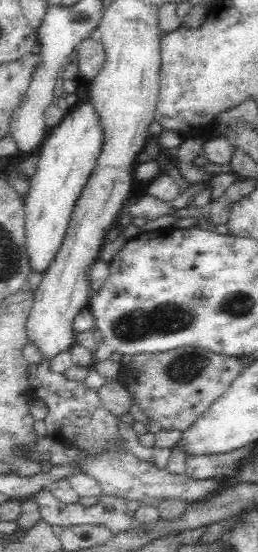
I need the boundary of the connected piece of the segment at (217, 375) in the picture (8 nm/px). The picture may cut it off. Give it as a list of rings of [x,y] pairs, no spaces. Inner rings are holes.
[[[182,347],[169,353],[141,353],[133,355],[131,361],[122,366],[121,384],[131,396],[136,398],[143,414],[151,420],[158,421],[163,429],[179,429],[187,431],[213,405],[213,402],[223,396],[231,383],[242,372],[241,361],[235,357],[223,357],[202,347]]]

